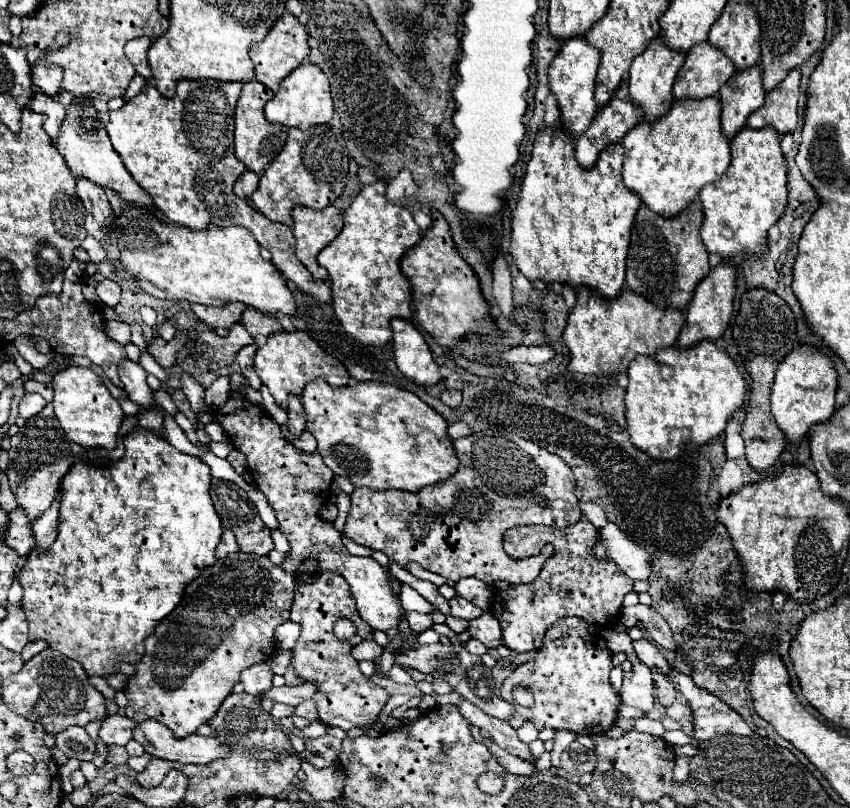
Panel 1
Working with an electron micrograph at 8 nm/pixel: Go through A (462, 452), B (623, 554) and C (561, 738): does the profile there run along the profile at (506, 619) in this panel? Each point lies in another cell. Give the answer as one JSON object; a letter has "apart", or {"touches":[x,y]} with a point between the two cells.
{"A":{"touches":[536,554]},"B":{"touches":[608,560]},"C":"apart"}

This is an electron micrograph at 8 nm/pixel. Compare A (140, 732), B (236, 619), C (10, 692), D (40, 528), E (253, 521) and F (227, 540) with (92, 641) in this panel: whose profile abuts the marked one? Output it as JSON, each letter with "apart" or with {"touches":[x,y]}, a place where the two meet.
{"A":"apart","B":{"touches":[171,611]},"C":{"touches":[70,657]},"D":{"touches":[57,526]},"E":{"touches":[214,506]},"F":{"touches":[218,544]}}

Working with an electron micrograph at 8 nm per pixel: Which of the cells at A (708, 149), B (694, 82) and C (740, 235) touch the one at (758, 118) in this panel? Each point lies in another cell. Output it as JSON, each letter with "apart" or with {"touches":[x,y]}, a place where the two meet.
{"A":"apart","B":"apart","C":{"touches":[765,127]}}

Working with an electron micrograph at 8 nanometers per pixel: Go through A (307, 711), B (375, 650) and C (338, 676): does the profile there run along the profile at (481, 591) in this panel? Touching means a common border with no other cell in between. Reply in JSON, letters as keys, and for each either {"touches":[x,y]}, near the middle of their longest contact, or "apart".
{"A":"apart","B":"apart","C":"apart"}

